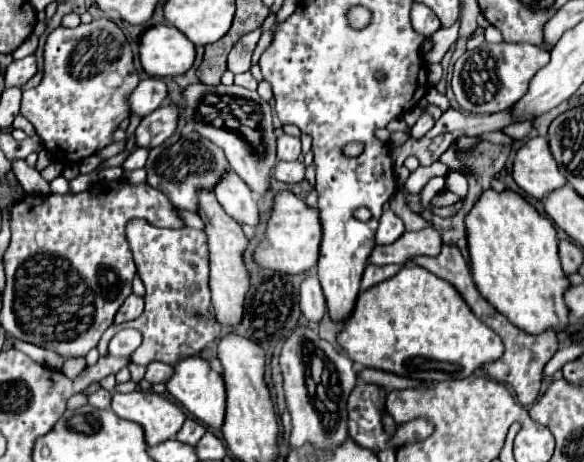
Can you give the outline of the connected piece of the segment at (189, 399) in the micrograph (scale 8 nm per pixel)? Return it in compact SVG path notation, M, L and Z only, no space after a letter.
M186 357L186 361L174 367L174 375L166 383L166 387L168 387L168 393L176 401L180 401L180 405L200 423L206 423L206 427L210 429L222 427L224 415L226 415L226 385L224 385L224 379L216 375L216 371L212 371L208 361L204 361L202 357Z

